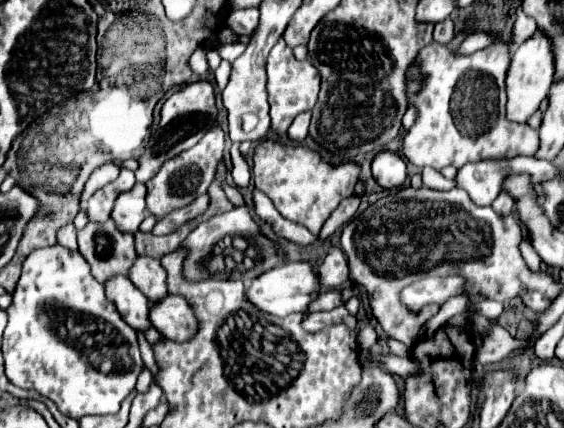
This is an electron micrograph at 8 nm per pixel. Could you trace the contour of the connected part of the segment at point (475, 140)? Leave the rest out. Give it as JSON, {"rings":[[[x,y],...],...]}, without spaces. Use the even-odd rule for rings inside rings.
{"rings":[[[433,42],[425,46],[413,62],[421,62],[421,82],[413,82],[413,86],[409,86],[407,80],[407,100],[409,106],[417,110],[417,120],[403,136],[403,154],[411,164],[419,168],[431,166],[435,170],[445,166],[461,168],[463,164],[481,158],[513,158],[519,154],[535,154],[535,150],[538,150],[537,130],[529,128],[527,124],[509,122],[505,116],[505,74],[511,64],[511,52],[505,42],[495,42],[493,46],[467,56],[453,54],[445,46]]]}

